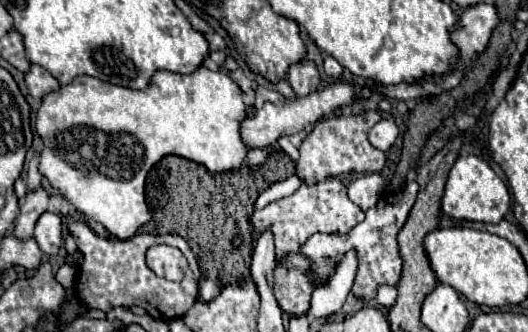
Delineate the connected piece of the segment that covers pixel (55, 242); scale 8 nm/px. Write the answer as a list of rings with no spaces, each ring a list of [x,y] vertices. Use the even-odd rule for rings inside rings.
[[[45,212],[35,226],[35,240],[39,244],[39,248],[49,254],[55,256],[59,252],[59,248],[63,246],[63,224],[61,218],[57,214]]]

